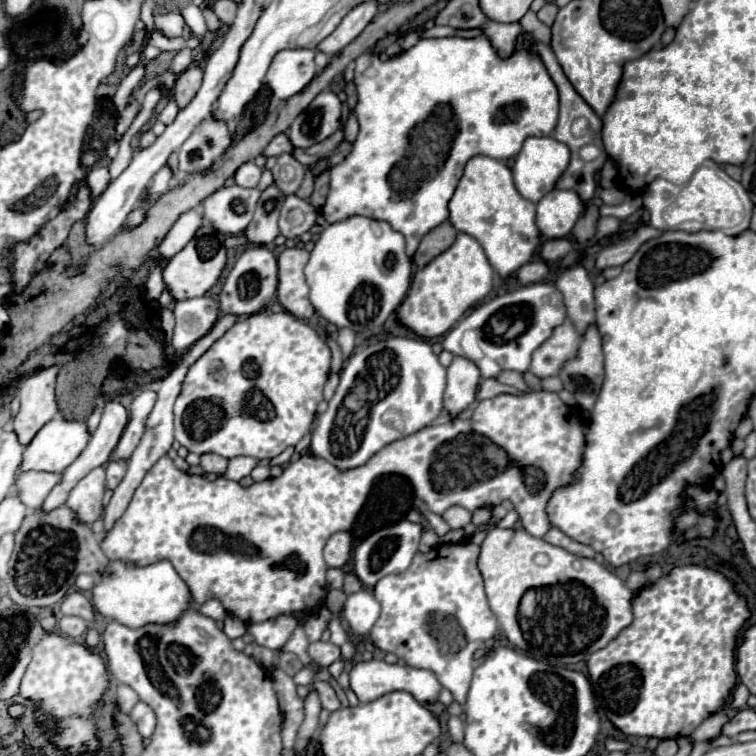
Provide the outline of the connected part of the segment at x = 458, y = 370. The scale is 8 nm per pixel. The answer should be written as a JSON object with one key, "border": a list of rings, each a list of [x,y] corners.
{"border":[[[455,357],[447,369],[447,389],[445,389],[445,409],[449,417],[457,417],[475,401],[479,387],[479,369],[463,357]]]}

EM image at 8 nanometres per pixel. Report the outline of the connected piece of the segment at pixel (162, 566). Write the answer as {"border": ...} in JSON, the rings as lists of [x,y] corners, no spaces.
{"border":[[[111,561],[107,573],[95,579],[91,601],[95,605],[95,611],[103,617],[115,619],[131,629],[141,629],[151,623],[175,625],[191,605],[191,591],[169,561],[159,561],[147,567]]]}

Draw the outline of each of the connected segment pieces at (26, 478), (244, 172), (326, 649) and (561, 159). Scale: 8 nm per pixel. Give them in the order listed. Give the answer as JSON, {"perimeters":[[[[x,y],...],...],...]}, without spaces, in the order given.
{"perimeters":[[[[27,471],[17,475],[17,493],[21,501],[29,509],[39,509],[43,505],[49,491],[61,481],[61,473],[45,473],[45,471]]],[[[247,161],[235,171],[235,183],[241,187],[257,187],[261,179],[261,167],[255,165],[255,161]]],[[[315,641],[315,643],[309,643],[309,649],[307,649],[309,657],[317,663],[317,665],[331,665],[333,661],[337,661],[341,655],[339,655],[339,647],[333,645],[333,643],[323,643],[323,641]]],[[[529,137],[523,143],[523,147],[515,159],[515,165],[513,165],[515,187],[525,199],[537,203],[543,195],[547,195],[549,191],[555,189],[555,183],[563,175],[567,165],[569,165],[567,145],[563,145],[561,141],[555,141],[553,137]]]]}

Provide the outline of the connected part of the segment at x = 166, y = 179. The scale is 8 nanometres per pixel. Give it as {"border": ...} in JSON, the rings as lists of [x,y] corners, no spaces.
{"border":[[[163,167],[153,179],[151,179],[151,183],[149,183],[149,195],[153,197],[153,195],[161,195],[161,193],[165,193],[167,189],[169,189],[169,183],[171,183],[171,171],[169,171],[169,167]]]}

